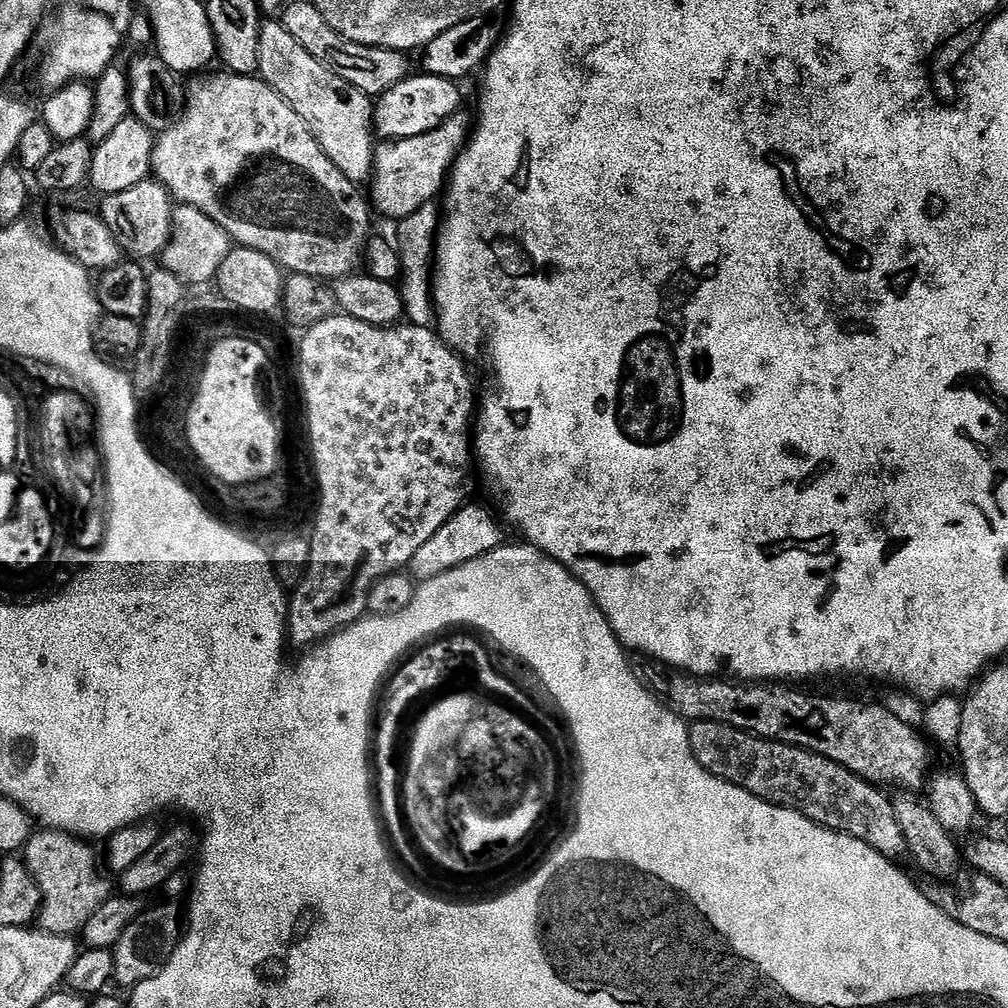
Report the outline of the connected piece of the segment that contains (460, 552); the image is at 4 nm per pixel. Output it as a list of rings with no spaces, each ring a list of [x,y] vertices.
[[[465,503],[460,511],[449,518],[446,526],[442,526],[442,530],[438,530],[438,534],[431,536],[418,549],[418,554],[414,554],[410,575],[416,582],[438,578],[438,574],[446,574],[446,570],[454,570],[482,554],[493,552],[504,543],[504,532],[500,529],[495,514],[480,504]]]

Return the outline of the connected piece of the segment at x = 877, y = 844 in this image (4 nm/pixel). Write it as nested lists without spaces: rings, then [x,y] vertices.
[[[709,720],[695,721],[688,729],[690,750],[694,758],[710,774],[762,798],[780,808],[793,808],[831,832],[841,832],[866,842],[886,859],[900,862],[907,857],[908,846],[887,791],[863,780],[858,774],[830,762],[805,748],[767,740]]]

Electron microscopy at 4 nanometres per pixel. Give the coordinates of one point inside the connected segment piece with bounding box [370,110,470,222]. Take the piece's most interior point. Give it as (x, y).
(406, 173)

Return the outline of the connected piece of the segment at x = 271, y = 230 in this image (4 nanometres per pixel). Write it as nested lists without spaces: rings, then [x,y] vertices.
[[[200,74],[189,79],[192,81],[188,84],[188,93],[186,91],[183,93],[182,111],[178,118],[173,119],[172,125],[165,132],[161,132],[155,137],[156,145],[152,151],[151,175],[159,180],[160,185],[171,194],[177,205],[185,204],[194,210],[202,210],[202,214],[206,214],[206,218],[218,222],[218,226],[222,226],[222,230],[226,230],[229,238],[235,241],[239,247],[253,248],[266,254],[271,260],[275,260],[281,269],[287,270],[289,273],[306,274],[325,282],[335,282],[344,276],[353,275],[361,263],[364,246],[370,239],[370,231],[368,232],[370,204],[365,193],[363,196],[356,189],[359,187],[350,178],[346,178],[346,174],[342,174],[342,170],[338,170],[338,166],[334,166],[334,162],[330,162],[330,158],[326,158],[322,146],[318,146],[318,142],[306,126],[306,122],[302,122],[302,118],[298,118],[298,114],[294,114],[292,107],[268,83],[256,76],[208,75],[212,74]]]

